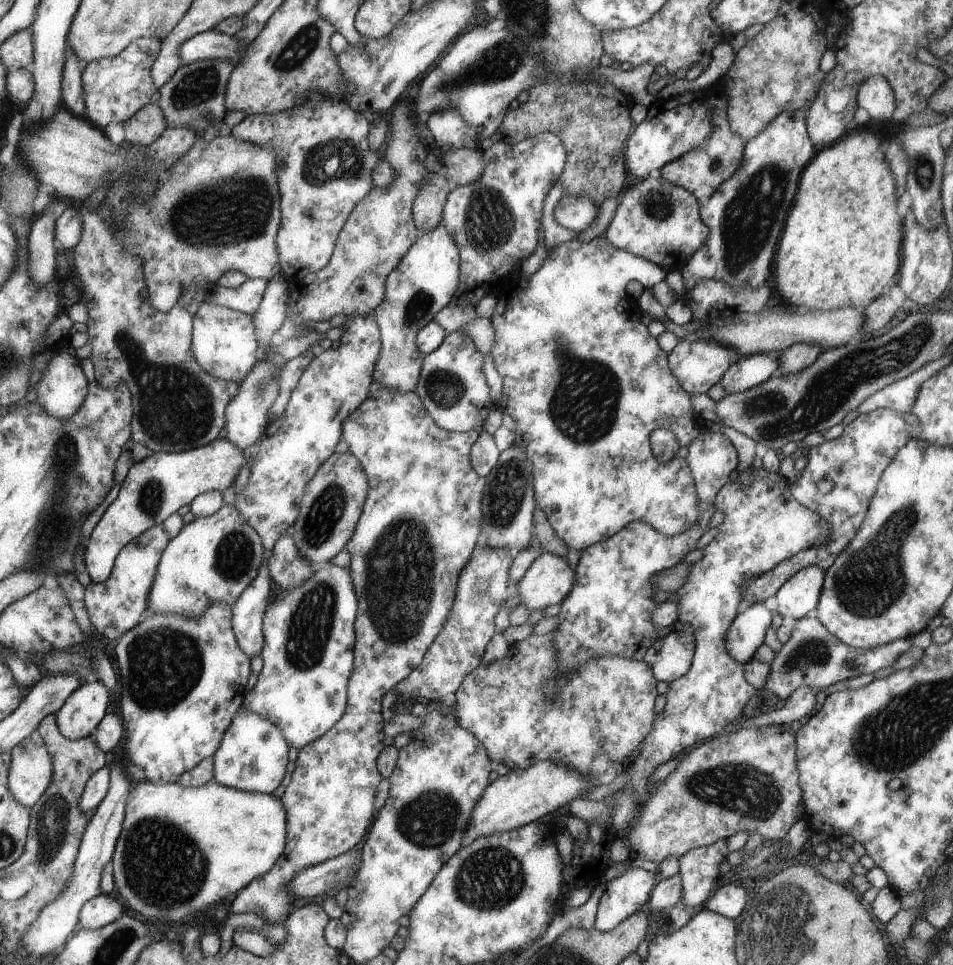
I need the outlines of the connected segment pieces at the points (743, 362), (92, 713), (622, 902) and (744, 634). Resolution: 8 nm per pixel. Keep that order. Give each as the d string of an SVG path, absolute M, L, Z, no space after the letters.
M755 353L740 358L730 367L719 383L730 393L741 393L758 387L759 384L781 374L782 365L779 358L764 353Z
M102 680L82 683L55 714L59 731L71 741L86 738L106 718L108 704L110 696Z
M630 868L622 876L605 882L605 891L597 906L594 928L608 932L635 912L647 909L650 893L657 881L658 876L653 872Z
M753 602L746 605L746 608L743 613L736 615L726 636L727 652L740 664L754 658L774 618L774 609L770 602Z

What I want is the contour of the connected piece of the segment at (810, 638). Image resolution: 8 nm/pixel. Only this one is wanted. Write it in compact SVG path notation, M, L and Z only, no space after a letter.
M808 614L792 623L791 639L782 645L769 664L770 673L765 687L782 700L786 700L793 690L804 685L816 691L825 691L828 686L836 684L839 680L850 680L862 674L874 674L886 666L895 666L902 654L910 648L926 648L930 644L930 633L931 631L928 631L920 636L898 639L894 643L865 651L844 644L823 625L818 616Z

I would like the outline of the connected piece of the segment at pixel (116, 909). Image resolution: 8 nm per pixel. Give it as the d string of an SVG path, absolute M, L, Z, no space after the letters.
M100 893L82 907L79 928L99 929L126 915L124 905L116 897Z

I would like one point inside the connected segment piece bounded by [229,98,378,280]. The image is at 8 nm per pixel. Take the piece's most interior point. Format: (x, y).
(324, 170)

